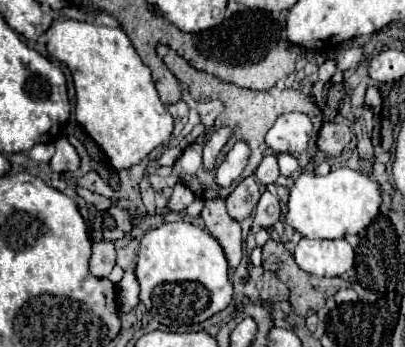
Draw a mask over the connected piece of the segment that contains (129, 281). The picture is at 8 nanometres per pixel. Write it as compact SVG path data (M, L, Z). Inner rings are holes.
M133 269L125 271L119 287L117 287L117 303L121 313L129 313L139 303L139 283L133 275Z

